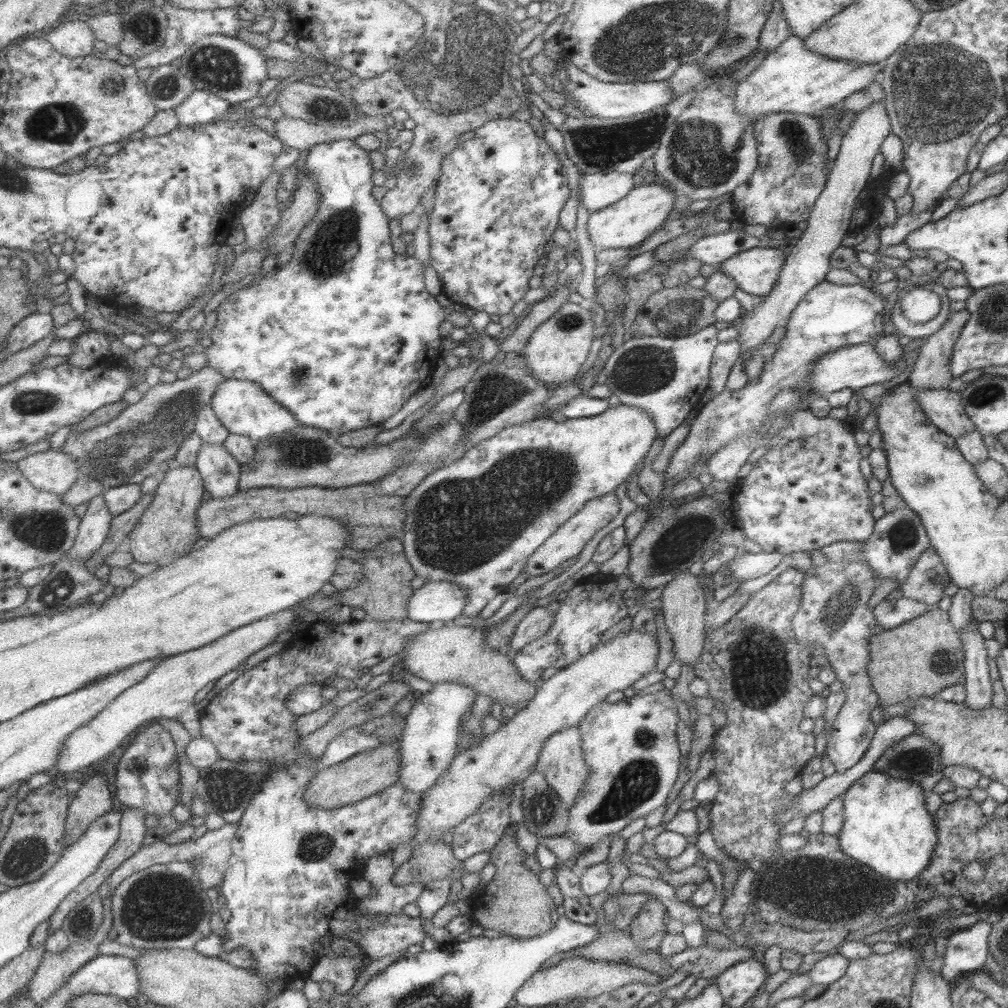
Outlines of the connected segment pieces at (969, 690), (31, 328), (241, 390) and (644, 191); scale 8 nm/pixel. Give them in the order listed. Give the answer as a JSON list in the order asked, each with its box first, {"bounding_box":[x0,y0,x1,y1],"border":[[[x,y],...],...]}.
[{"bounding_box":[959,620,992,712],"border":[[[969,620],[965,628],[959,628],[959,641],[963,651],[963,676],[965,677],[964,704],[974,712],[992,706],[992,680],[987,669],[984,638],[977,630],[978,621]]]},{"bounding_box":[9,313,57,355],"border":[[[33,313],[24,318],[11,331],[9,336],[11,355],[33,347],[37,342],[48,338],[57,328],[52,313]]]},{"bounding_box":[212,379,304,443],"border":[[[227,379],[219,386],[215,393],[212,407],[219,420],[233,433],[251,437],[255,443],[259,443],[271,437],[283,437],[295,427],[304,425],[297,420],[297,416],[290,409],[285,408],[279,400],[275,400],[269,392],[257,382],[252,380]]]},{"bounding_box":[587,183,674,249],"border":[[[643,183],[634,186],[622,200],[591,214],[587,233],[594,249],[631,248],[644,242],[653,232],[663,227],[667,215],[671,212],[674,190],[671,186]]]}]

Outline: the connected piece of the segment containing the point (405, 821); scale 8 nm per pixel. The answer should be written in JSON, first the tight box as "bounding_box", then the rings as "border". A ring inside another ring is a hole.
{"bounding_box":[202,618,429,1000],"border":[[[363,618],[360,621],[347,621],[345,623],[334,623],[326,621],[317,621],[308,625],[300,625],[295,628],[292,639],[286,643],[285,648],[279,654],[273,655],[263,662],[249,669],[245,674],[241,674],[238,680],[235,680],[231,685],[227,686],[222,692],[218,692],[218,696],[213,698],[202,714],[202,738],[211,740],[212,744],[218,749],[221,758],[228,761],[245,761],[249,760],[270,760],[276,764],[278,772],[269,776],[261,790],[255,795],[255,798],[251,800],[251,804],[247,807],[244,812],[244,818],[240,821],[236,836],[231,841],[232,854],[228,861],[228,868],[225,871],[225,876],[222,882],[221,900],[223,900],[227,907],[231,910],[231,918],[226,922],[226,930],[228,939],[224,943],[224,952],[231,952],[236,948],[247,948],[253,952],[253,958],[255,958],[254,968],[252,972],[259,978],[263,978],[263,982],[267,984],[269,992],[271,992],[271,1000],[277,998],[281,992],[287,988],[287,984],[281,982],[286,979],[288,982],[291,979],[305,979],[310,971],[316,966],[316,962],[320,959],[317,957],[317,950],[315,950],[315,942],[323,943],[323,940],[327,937],[332,936],[343,937],[351,936],[353,941],[357,943],[359,948],[363,950],[371,959],[385,958],[389,954],[395,954],[395,952],[405,952],[409,946],[413,944],[423,944],[425,940],[428,940],[427,932],[423,930],[423,920],[420,917],[411,917],[403,913],[403,916],[391,916],[383,917],[379,915],[377,919],[367,919],[367,917],[361,917],[359,921],[359,913],[357,913],[357,898],[351,893],[349,888],[349,882],[355,878],[362,878],[363,866],[367,858],[375,856],[375,854],[383,854],[383,852],[389,852],[389,850],[395,850],[399,844],[403,842],[412,842],[413,838],[418,834],[418,819],[420,818],[419,810],[422,808],[422,793],[413,792],[411,788],[405,788],[401,782],[395,783],[393,786],[374,794],[373,796],[367,797],[361,800],[361,802],[355,805],[347,805],[343,808],[337,808],[337,810],[331,810],[327,808],[317,808],[317,806],[309,804],[307,802],[307,790],[311,788],[311,779],[315,779],[315,775],[321,769],[320,764],[316,762],[316,758],[312,755],[305,755],[298,750],[298,741],[303,739],[295,729],[295,722],[297,716],[288,710],[286,706],[287,698],[291,695],[293,690],[296,690],[298,686],[307,684],[319,684],[323,687],[328,686],[331,679],[336,677],[344,677],[352,681],[356,681],[363,674],[363,668],[371,668],[379,662],[383,662],[385,658],[391,658],[395,654],[401,654],[403,649],[407,647],[407,643],[411,643],[411,639],[417,639],[417,635],[423,634],[423,631],[427,631],[429,623],[415,622],[413,619],[395,619],[391,621],[375,621],[371,618]]]}

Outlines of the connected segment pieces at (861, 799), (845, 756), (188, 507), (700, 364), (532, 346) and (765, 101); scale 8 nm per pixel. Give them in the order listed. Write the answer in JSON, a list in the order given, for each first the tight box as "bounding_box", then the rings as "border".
[{"bounding_box":[837,770,936,882],"border":[[[875,770],[855,780],[842,795],[844,820],[837,838],[843,854],[868,866],[876,875],[883,878],[901,882],[916,880],[932,858],[936,842],[934,818],[930,816],[925,805],[926,794],[916,782],[893,778]]]},{"bounding_box":[791,558,881,773],"border":[[[824,558],[820,565],[811,564],[809,569],[805,571],[801,585],[801,603],[799,603],[799,608],[791,617],[791,628],[798,643],[803,644],[805,647],[808,647],[811,642],[821,644],[825,660],[827,660],[829,668],[835,675],[834,678],[843,685],[841,690],[845,699],[834,724],[831,726],[830,734],[827,735],[827,744],[823,752],[823,755],[829,758],[837,773],[845,773],[849,768],[852,768],[867,751],[876,730],[870,715],[876,707],[881,706],[872,688],[869,675],[867,675],[867,658],[869,658],[869,655],[867,655],[867,642],[868,638],[873,635],[871,628],[873,628],[873,624],[876,624],[872,609],[867,607],[867,600],[869,600],[875,589],[873,571],[871,571],[871,567],[867,567],[867,563],[863,563],[863,559],[835,561]]]},{"bounding_box":[124,467,205,566],"border":[[[197,467],[175,468],[166,474],[160,479],[153,504],[130,532],[124,549],[133,553],[137,562],[158,563],[159,566],[169,565],[191,553],[192,544],[201,538],[197,509],[201,507],[205,490],[203,476]]]},{"bounding_box":[603,326,717,437],"border":[[[705,326],[682,338],[661,336],[632,337],[612,350],[603,367],[605,384],[611,390],[612,400],[620,404],[637,406],[649,414],[657,432],[664,437],[673,427],[698,406],[708,388],[709,367],[717,342],[717,328]]]},{"bounding_box":[522,303,593,386],"border":[[[565,303],[557,314],[544,322],[533,333],[522,355],[527,360],[530,371],[543,383],[558,386],[575,382],[580,378],[581,366],[589,358],[593,340],[591,309],[585,303]]]},{"bounding_box":[733,33,881,121],"border":[[[789,33],[787,39],[758,63],[744,78],[737,81],[733,106],[743,118],[755,121],[771,112],[795,112],[813,116],[823,108],[841,104],[853,92],[865,88],[876,76],[879,78],[881,64],[857,64],[849,60],[833,60],[809,52],[802,39]]]}]

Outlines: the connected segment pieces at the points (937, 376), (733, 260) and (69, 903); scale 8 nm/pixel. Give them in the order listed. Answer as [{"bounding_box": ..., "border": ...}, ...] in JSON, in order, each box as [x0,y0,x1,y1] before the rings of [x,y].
[{"bounding_box":[906,309,967,389],"border":[[[967,309],[950,312],[949,318],[937,332],[929,335],[925,343],[918,349],[918,356],[906,378],[906,382],[913,389],[947,389],[953,376],[951,376],[950,355],[954,343],[962,332],[963,324],[967,320]]]},{"bounding_box":[718,246,783,296],"border":[[[758,246],[733,254],[718,265],[718,270],[731,278],[738,290],[765,296],[775,287],[783,262],[779,248]]]},{"bounding_box":[49,808,147,935],"border":[[[129,808],[124,810],[122,814],[122,832],[119,836],[119,842],[115,843],[115,847],[111,848],[111,851],[107,853],[107,857],[103,859],[99,868],[95,873],[91,874],[87,880],[83,881],[83,884],[79,886],[79,888],[75,889],[75,891],[71,892],[69,896],[65,897],[63,903],[59,905],[57,911],[53,913],[53,916],[49,920],[49,935],[53,934],[53,932],[57,932],[57,930],[61,930],[63,928],[64,919],[66,919],[73,909],[79,905],[80,902],[83,902],[87,897],[91,896],[95,891],[97,891],[100,886],[117,870],[126,860],[129,860],[135,853],[139,852],[141,848],[143,848],[143,840],[145,840],[145,836],[147,836],[147,821],[145,821],[145,815],[147,812],[141,810],[141,808]]]}]

